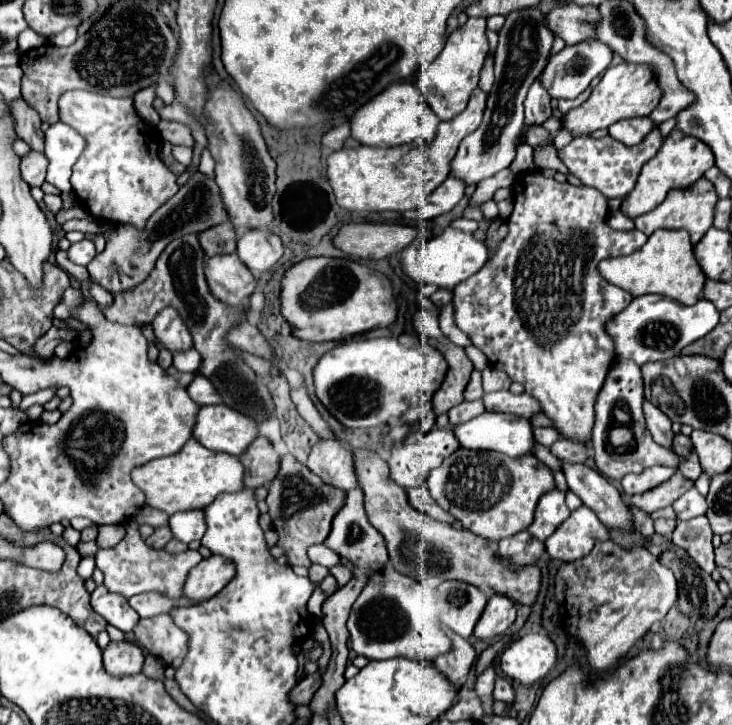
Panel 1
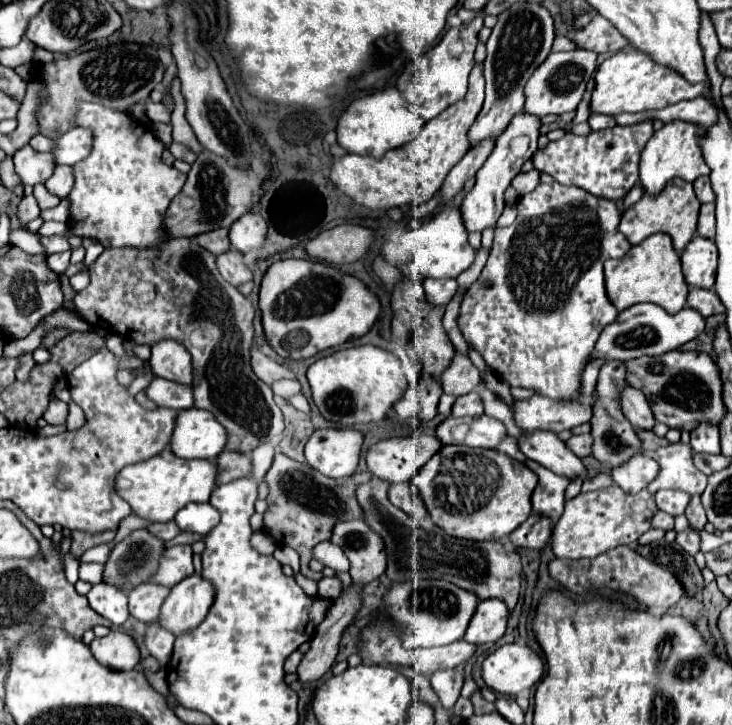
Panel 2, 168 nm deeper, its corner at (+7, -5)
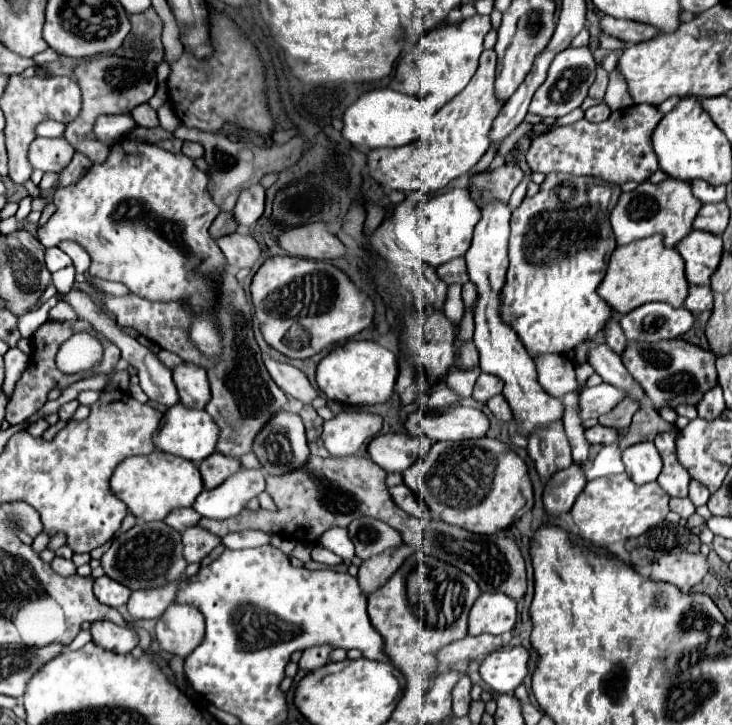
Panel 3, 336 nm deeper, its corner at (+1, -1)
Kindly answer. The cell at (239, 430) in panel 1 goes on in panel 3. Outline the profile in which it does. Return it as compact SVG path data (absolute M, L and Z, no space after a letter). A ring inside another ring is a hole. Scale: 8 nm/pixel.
M183 403L173 405L165 413L161 431L155 435L155 447L159 451L171 453L171 455L179 455L179 457L189 459L189 461L193 461L197 465L215 451L217 441L219 441L219 427L213 421L213 417L203 409L191 409L191 407L185 407Z

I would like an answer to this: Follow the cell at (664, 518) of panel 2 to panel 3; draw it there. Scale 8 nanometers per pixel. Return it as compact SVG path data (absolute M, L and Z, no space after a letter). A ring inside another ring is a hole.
M671 499L669 509L675 511L683 519L687 519L687 517L691 517L695 513L695 507L693 507L693 503L689 499Z

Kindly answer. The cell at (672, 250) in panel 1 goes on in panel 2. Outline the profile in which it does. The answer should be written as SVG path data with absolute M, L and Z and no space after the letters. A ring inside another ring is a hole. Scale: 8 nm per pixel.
M665 233L651 235L641 245L633 245L629 253L619 261L607 261L605 287L607 287L609 301L617 307L617 311L623 311L625 307L637 303L655 303L661 305L671 315L679 313L685 307L687 293L689 293L689 287L681 273L679 255L675 253L673 243Z

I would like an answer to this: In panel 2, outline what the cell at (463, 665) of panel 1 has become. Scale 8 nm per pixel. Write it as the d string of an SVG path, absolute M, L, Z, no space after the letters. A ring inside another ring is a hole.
M457 669L449 671L435 671L431 675L431 685L445 709L453 709L455 701L459 699L461 687L463 687L463 673Z

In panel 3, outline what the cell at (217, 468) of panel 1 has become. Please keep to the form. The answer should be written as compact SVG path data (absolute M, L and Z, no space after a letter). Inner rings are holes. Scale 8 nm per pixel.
M153 451L147 457L127 457L111 477L111 491L141 521L161 521L173 509L191 507L203 489L201 471L193 461L163 451Z

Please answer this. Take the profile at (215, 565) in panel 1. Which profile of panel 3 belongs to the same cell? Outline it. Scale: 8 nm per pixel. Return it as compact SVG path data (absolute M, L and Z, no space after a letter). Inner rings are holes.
M171 603L159 617L155 633L163 651L185 657L201 643L205 635L205 617L197 607Z

